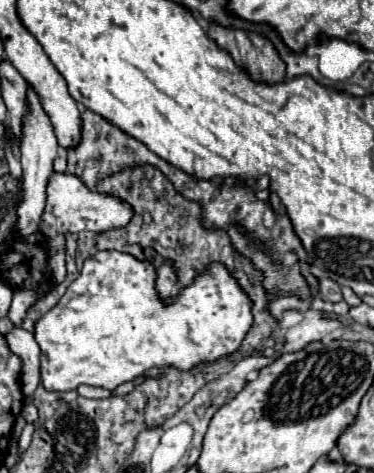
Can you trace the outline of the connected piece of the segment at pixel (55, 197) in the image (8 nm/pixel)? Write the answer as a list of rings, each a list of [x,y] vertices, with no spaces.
[[[53,174],[47,184],[47,206],[39,224],[39,232],[45,240],[57,234],[65,234],[65,232],[73,232],[73,234],[107,232],[107,230],[127,226],[131,218],[133,218],[133,208],[127,202],[111,194],[89,190],[81,182],[81,178],[73,174]]]

